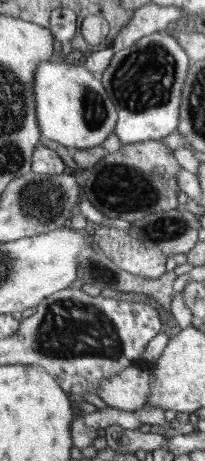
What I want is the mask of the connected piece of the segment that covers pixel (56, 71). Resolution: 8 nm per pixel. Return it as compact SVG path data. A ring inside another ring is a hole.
M40 61L35 78L36 111L44 138L70 150L102 145L119 124L115 102L102 80L80 63Z

